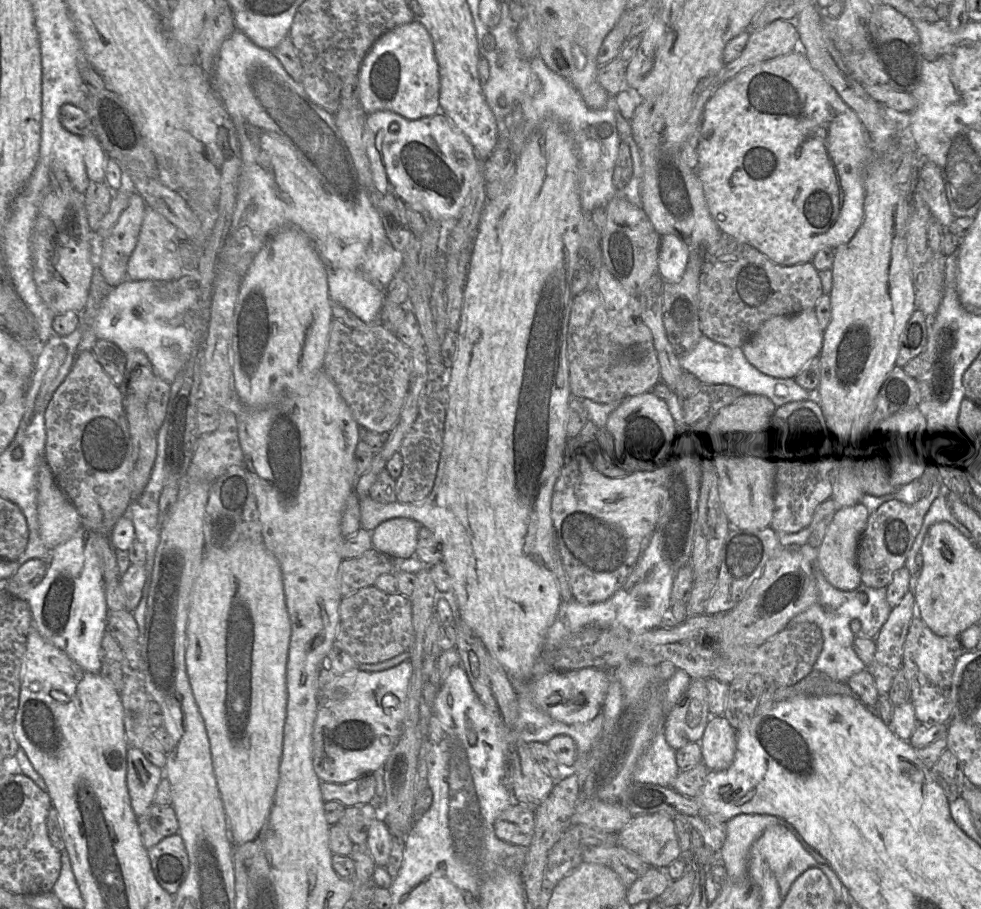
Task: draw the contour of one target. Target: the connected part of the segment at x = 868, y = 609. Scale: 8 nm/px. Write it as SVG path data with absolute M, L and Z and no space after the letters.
M815 570L815 577L818 588L818 599L816 603L796 615L790 621L789 625L793 626L810 622L816 624L821 629L824 644L815 662L814 672L833 681L846 683L852 675L866 668L853 649L856 634L850 629L851 620L857 619L861 623L861 629L858 635L872 639L888 619L892 607L886 599L886 587L875 589L860 584L854 590L842 591L831 585L820 570Z

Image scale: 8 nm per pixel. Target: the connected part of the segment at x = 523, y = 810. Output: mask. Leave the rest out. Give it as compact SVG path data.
M514 801L495 820L496 836L508 843L528 847L535 830L535 809Z

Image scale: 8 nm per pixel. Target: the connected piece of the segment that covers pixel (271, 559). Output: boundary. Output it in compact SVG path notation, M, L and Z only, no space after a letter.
M240 540L226 550L213 551L211 553L205 553L204 545L203 562L191 594L186 632L186 671L210 743L214 773L225 810L230 839L233 846L243 845L254 841L258 837L271 814L279 781L283 731L287 707L286 667L291 626L285 603L285 593L280 565L273 554L265 547L263 542L256 543L250 540Z

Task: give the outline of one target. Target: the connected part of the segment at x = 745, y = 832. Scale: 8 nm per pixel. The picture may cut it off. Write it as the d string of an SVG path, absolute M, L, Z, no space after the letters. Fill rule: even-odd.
M739 814L727 822L726 839L720 850L720 855L730 882L747 884L747 867L751 846L763 834L767 827L780 823L784 823L780 818L764 814Z

